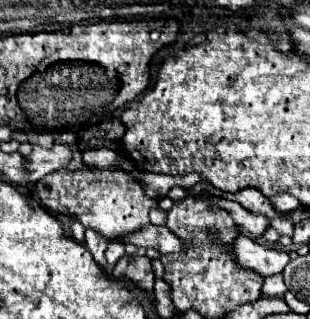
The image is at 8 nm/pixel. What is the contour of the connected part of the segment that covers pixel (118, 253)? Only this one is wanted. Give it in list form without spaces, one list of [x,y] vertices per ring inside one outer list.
[[[112,240],[112,242],[108,244],[108,250],[106,250],[108,266],[112,268],[122,256],[124,256],[124,242],[122,242],[122,240]]]

